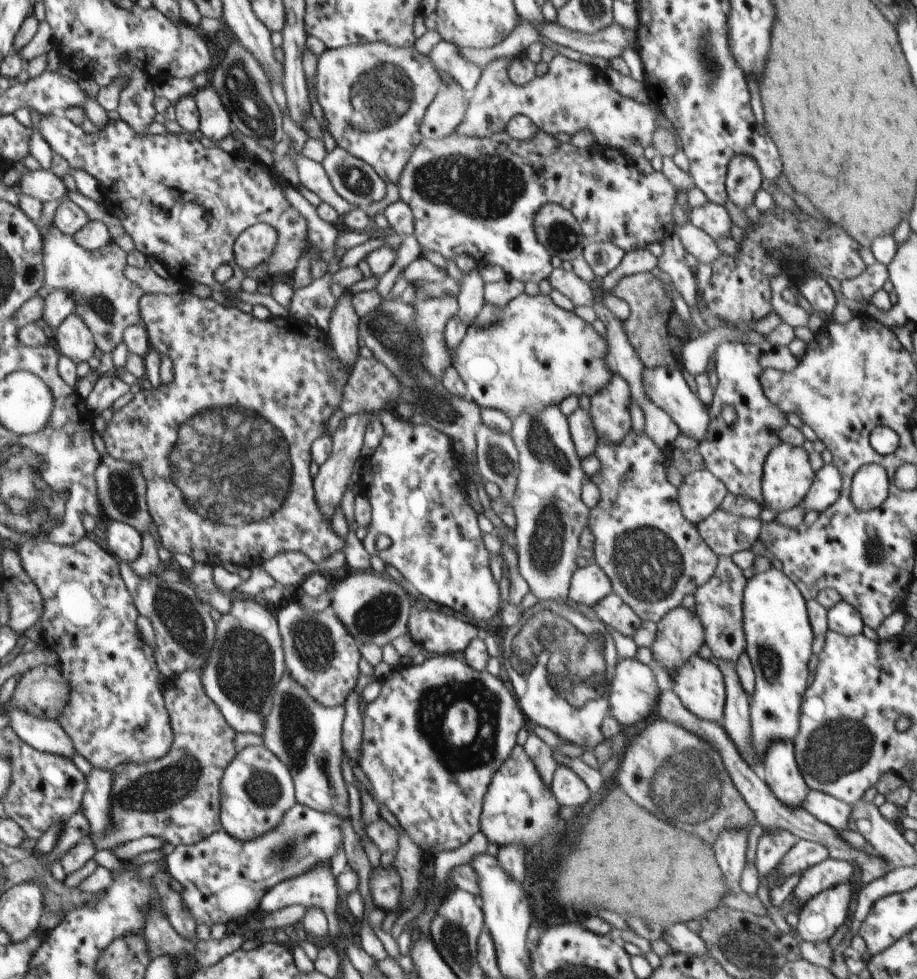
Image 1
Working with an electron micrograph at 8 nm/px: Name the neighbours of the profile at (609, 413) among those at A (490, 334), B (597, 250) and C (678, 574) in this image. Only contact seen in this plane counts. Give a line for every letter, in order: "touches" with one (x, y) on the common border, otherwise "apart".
A: touches (604, 385)
B: apart
C: touches (618, 441)

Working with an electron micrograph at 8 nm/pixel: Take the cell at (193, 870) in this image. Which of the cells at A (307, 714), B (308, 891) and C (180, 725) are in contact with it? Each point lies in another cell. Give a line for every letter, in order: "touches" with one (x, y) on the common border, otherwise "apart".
A: touches (331, 813)
B: touches (289, 878)
C: touches (200, 839)

